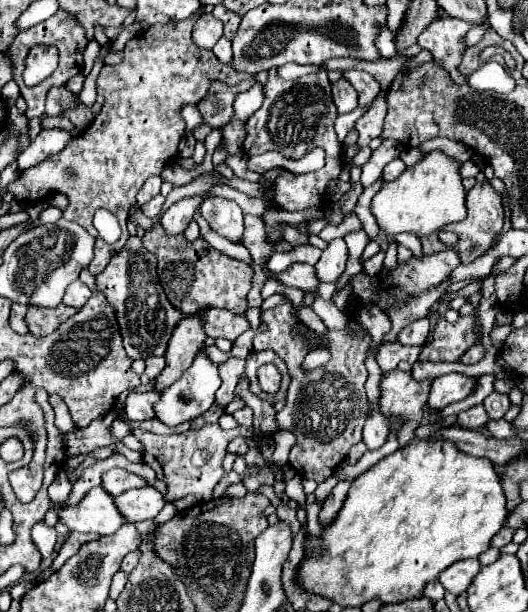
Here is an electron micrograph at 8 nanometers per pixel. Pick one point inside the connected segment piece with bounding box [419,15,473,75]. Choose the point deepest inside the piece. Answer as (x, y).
(445, 39)

